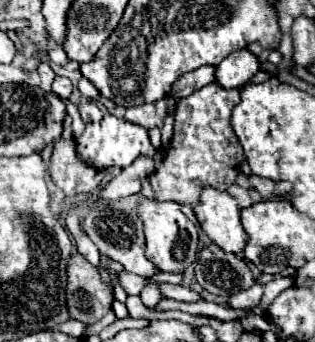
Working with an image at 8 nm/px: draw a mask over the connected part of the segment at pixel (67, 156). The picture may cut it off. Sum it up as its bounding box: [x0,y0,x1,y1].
[50,138,102,196]

